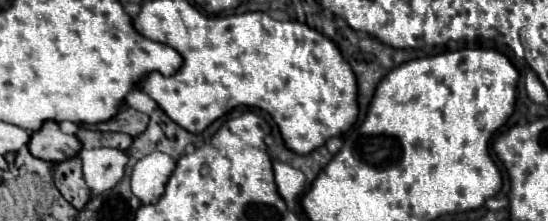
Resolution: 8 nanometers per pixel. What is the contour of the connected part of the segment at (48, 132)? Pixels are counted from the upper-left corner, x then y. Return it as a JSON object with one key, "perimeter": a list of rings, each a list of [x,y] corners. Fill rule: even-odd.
{"perimeter":[[[46,122],[42,130],[30,136],[28,148],[36,158],[42,158],[48,162],[62,162],[62,160],[76,158],[78,152],[82,150],[82,144],[76,136],[64,134],[58,122]]]}

